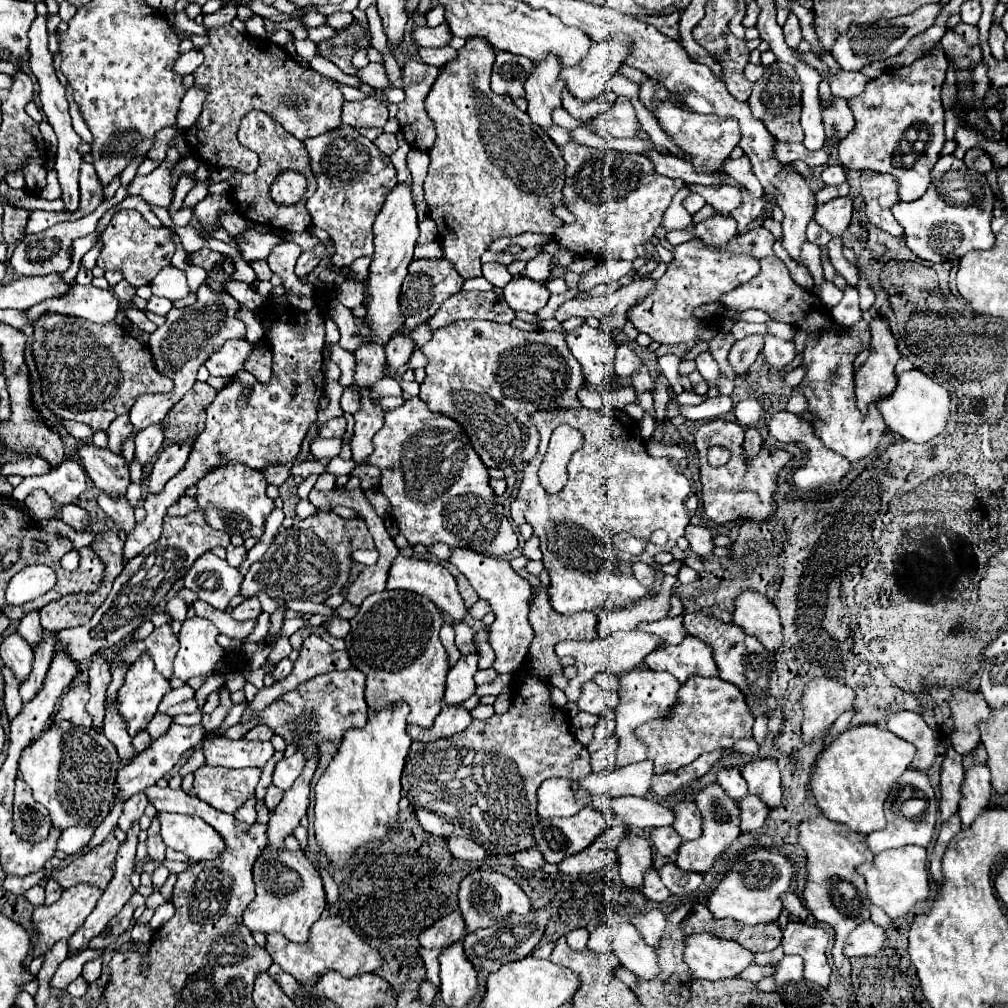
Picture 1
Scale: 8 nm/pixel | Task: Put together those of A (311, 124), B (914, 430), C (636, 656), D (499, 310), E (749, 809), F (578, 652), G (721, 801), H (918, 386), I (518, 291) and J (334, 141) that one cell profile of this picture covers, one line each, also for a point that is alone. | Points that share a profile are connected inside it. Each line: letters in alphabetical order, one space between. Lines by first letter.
A
B H
C F
D
E
G
I
J

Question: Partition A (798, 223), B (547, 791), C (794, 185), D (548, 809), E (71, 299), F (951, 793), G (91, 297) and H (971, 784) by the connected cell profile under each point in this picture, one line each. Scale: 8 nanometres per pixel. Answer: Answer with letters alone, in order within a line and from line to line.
A C
B D
E G
F
H

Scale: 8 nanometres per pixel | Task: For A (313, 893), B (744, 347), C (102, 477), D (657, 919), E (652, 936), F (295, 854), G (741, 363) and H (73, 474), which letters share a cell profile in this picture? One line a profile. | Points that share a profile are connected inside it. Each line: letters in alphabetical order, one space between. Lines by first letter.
A F
B G
C
D E
H

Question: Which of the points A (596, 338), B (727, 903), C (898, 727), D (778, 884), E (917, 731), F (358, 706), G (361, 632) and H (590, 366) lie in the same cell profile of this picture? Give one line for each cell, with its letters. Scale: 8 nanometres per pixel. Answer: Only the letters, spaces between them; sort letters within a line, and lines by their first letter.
A H
B D
C E
F
G

